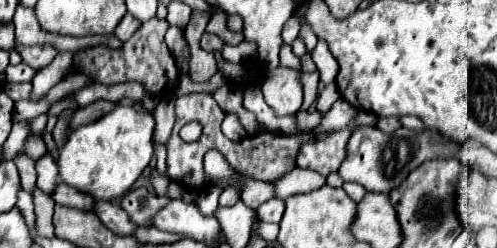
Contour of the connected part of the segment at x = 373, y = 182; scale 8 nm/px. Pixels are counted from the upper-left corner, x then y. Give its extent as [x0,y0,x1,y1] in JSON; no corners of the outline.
[337,126,455,194]

